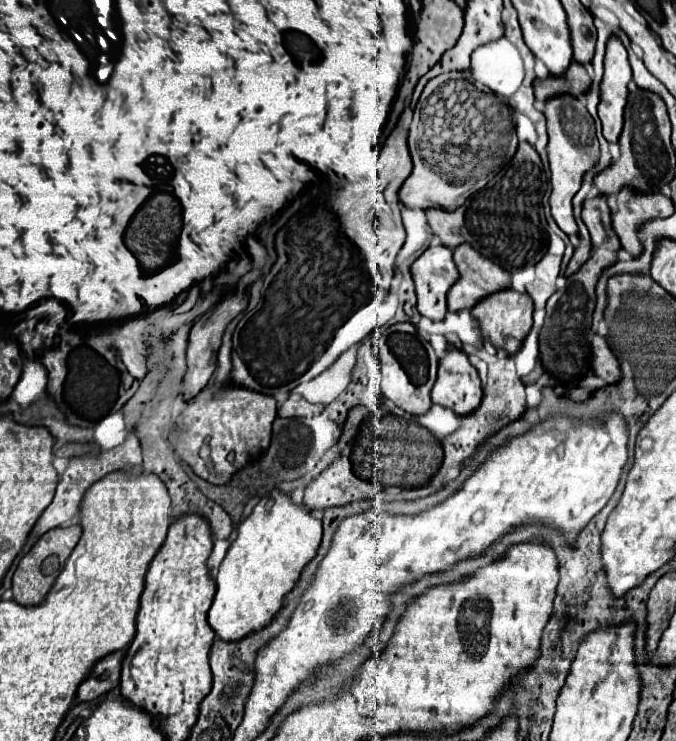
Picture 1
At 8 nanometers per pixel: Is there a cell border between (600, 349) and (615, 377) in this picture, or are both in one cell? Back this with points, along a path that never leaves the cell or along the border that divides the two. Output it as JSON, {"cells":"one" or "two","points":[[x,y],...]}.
{"cells":"one","points":[[609,363]]}

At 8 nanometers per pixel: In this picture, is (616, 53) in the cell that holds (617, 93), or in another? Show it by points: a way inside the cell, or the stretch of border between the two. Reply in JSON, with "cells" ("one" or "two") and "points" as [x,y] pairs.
{"cells":"one","points":[[617,73]]}

